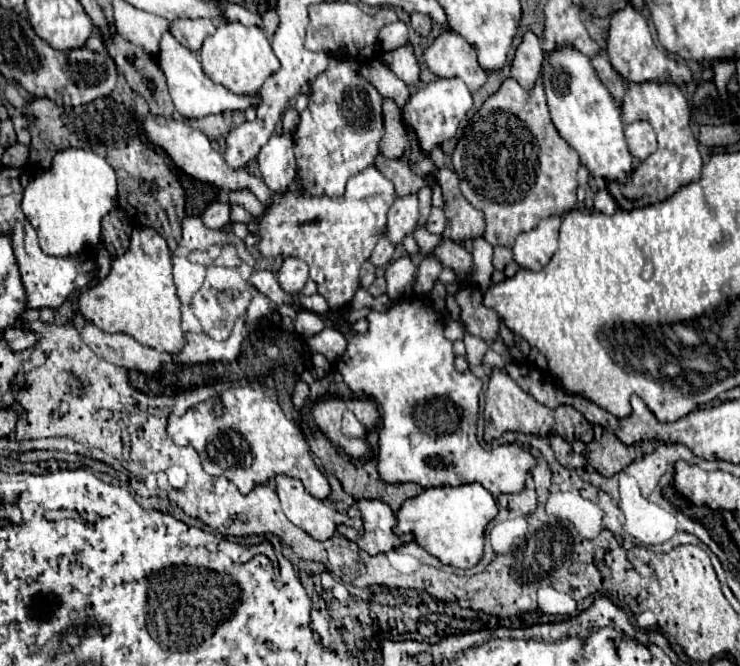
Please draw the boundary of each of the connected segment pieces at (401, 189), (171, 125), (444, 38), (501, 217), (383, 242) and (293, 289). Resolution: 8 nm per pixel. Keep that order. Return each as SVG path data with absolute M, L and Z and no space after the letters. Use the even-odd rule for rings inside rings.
M377 156L375 166L379 166L379 168L383 170L383 174L389 176L389 178L395 182L395 188L397 188L397 194L399 194L399 196L419 192L423 186L429 186L429 188L435 186L435 182L429 184L427 178L417 176L417 174L409 168L409 162L407 162L407 160L385 160L383 156Z
M147 114L147 118L143 120L143 130L147 134L147 138L155 144L155 146L161 146L171 158L173 162L183 170L187 172L189 176L201 180L201 182L209 182L209 184L215 184L217 188L225 190L225 192L231 192L231 190L251 190L255 194L255 198L263 204L271 204L273 202L273 196L275 192L269 192L269 186L247 172L247 168L237 168L237 170L231 170L223 156L219 152L215 152L209 144L209 138L205 134L201 134L199 130L195 128L189 128L189 124L185 122L177 122L177 120L167 120L163 116L153 116L153 114Z
M441 32L425 50L425 62L439 78L463 78L471 92L487 82L487 72L479 66L477 52L457 32Z
M543 76L537 78L533 90L521 88L513 78L505 78L501 88L485 100L465 126L465 132L453 152L453 166L459 176L463 196L485 214L487 228L483 238L491 246L511 248L521 232L533 230L543 218L563 216L577 204L577 170L581 166L579 154L559 136L551 122L543 92Z
M381 236L381 240L379 240L379 242L375 244L375 248L373 248L373 256L371 256L373 264L375 264L375 266L385 266L385 264L389 264L389 260L391 260L391 256L393 256L393 250L395 250L395 246L389 244L389 238L387 238L387 236Z
M285 258L281 270L277 272L277 278L279 278L279 284L285 292L289 294L299 294L309 278L309 270L307 270L307 264L301 260L301 258Z

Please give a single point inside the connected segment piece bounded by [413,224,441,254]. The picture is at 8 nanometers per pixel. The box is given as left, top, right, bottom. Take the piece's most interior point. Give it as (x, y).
(427, 241)

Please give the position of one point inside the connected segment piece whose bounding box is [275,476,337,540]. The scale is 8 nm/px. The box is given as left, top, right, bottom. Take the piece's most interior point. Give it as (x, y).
(313, 515)

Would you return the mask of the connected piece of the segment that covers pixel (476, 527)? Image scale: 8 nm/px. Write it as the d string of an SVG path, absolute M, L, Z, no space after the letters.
M481 484L461 486L433 486L425 488L421 496L405 500L397 512L395 532L411 532L415 542L443 564L455 568L473 568L483 556L483 532L485 526L497 516L495 498Z

